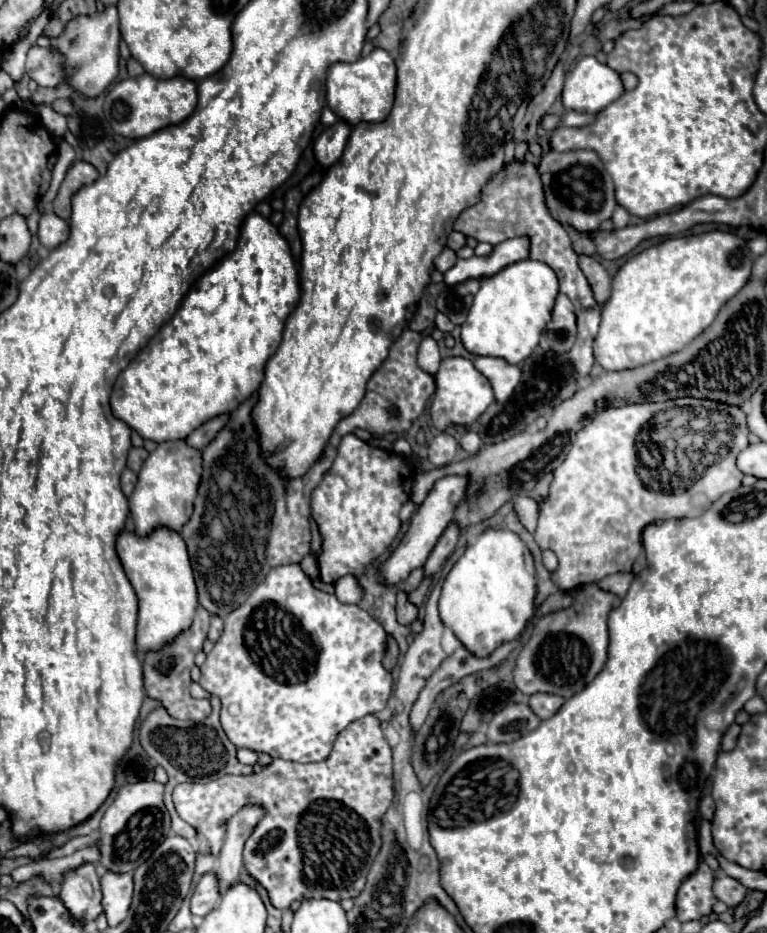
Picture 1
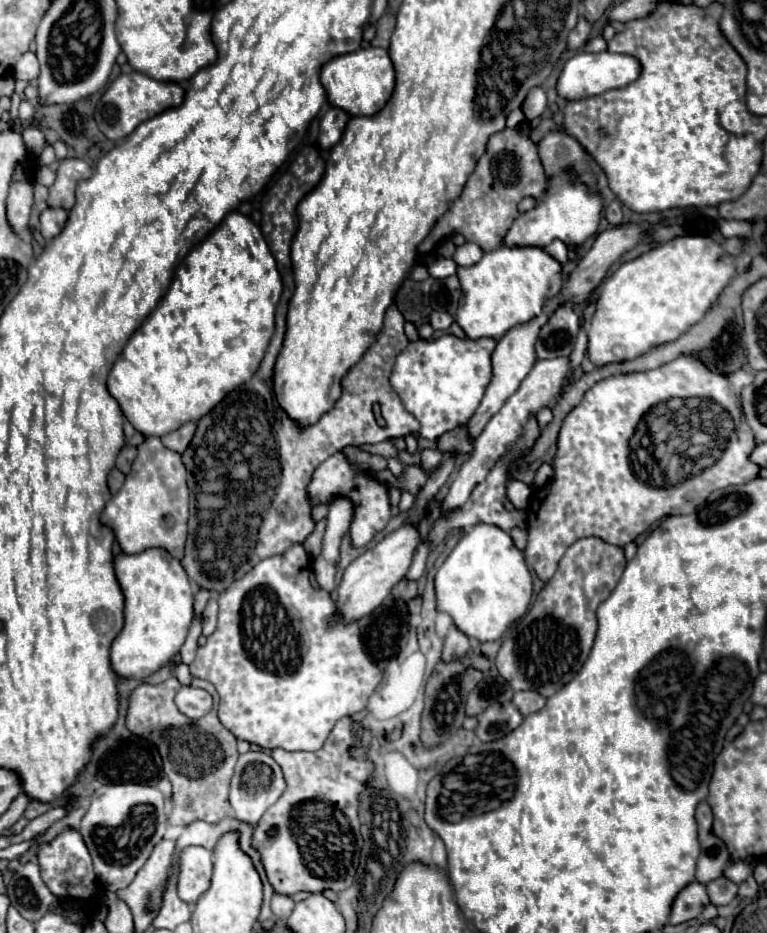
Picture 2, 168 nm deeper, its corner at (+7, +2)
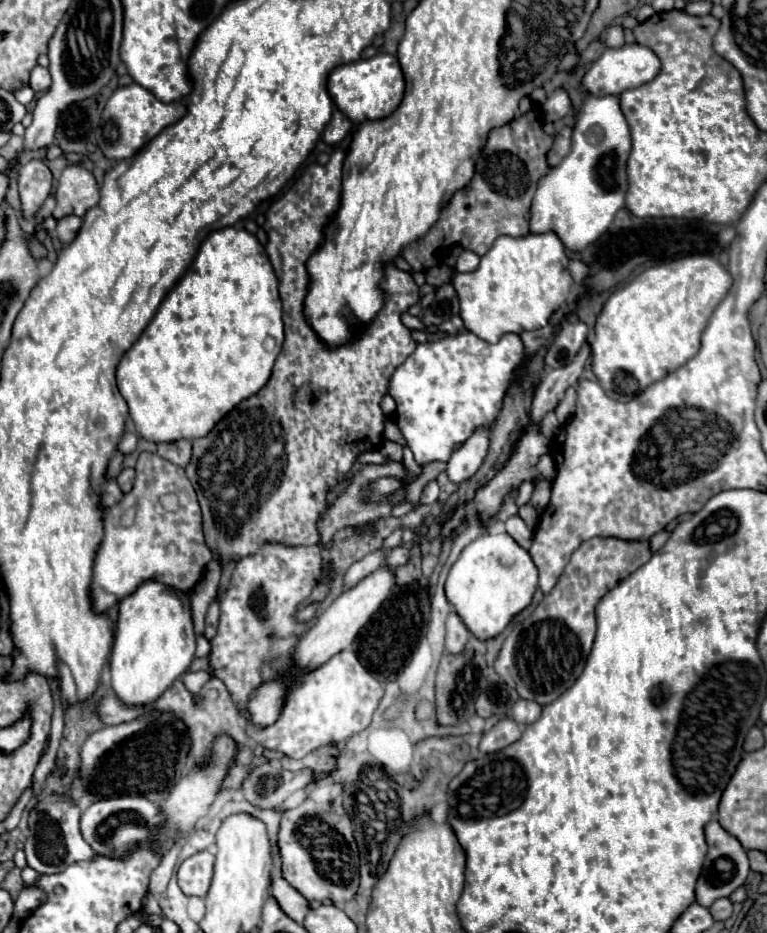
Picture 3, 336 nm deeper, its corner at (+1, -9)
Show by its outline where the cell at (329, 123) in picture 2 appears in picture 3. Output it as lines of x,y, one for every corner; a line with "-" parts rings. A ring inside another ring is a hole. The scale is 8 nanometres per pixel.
335,109
331,121
327,123
327,127
323,131
323,141
329,145
337,145
349,133
349,129
351,129
351,121
339,109

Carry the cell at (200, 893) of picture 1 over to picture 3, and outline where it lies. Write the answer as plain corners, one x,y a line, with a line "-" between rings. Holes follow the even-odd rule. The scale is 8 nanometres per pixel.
201,851
189,859
185,859
179,867
177,879
179,887
185,895
205,897
213,877
213,855
209,851

